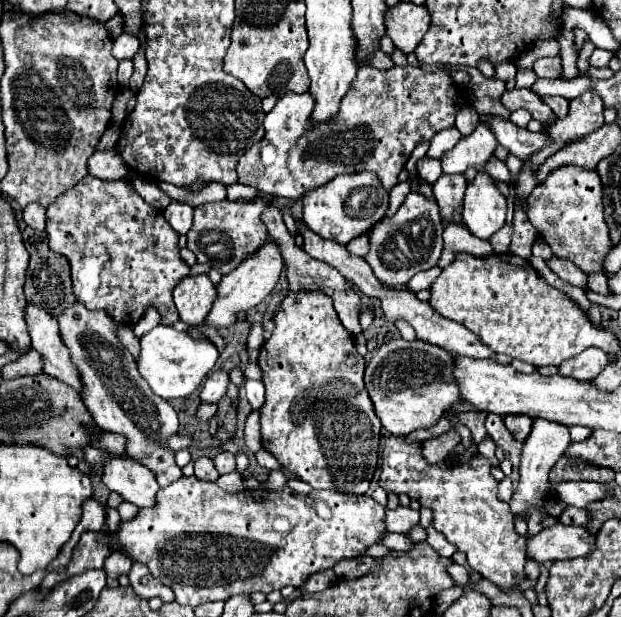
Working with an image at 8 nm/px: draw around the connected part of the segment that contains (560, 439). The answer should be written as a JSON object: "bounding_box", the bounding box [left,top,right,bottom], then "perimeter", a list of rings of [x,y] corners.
{"bounding_box":[510,418,570,520],"perimeter":[[[536,418],[530,436],[524,442],[524,450],[522,450],[522,462],[520,462],[520,482],[516,492],[510,498],[510,510],[514,516],[528,520],[528,508],[542,508],[546,498],[550,496],[550,488],[548,488],[548,474],[552,470],[552,466],[558,462],[558,458],[564,454],[564,450],[570,444],[570,432],[566,426],[560,424],[552,424],[552,422],[544,422],[544,418]]]}

